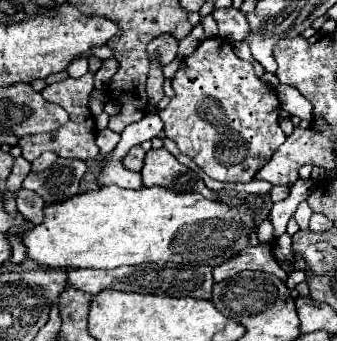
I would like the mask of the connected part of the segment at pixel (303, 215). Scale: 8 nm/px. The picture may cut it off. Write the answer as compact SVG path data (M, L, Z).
M300 203L298 209L296 209L296 213L294 213L294 219L296 219L296 223L300 225L300 229L308 229L310 215L312 215L312 209L310 209L306 203Z

